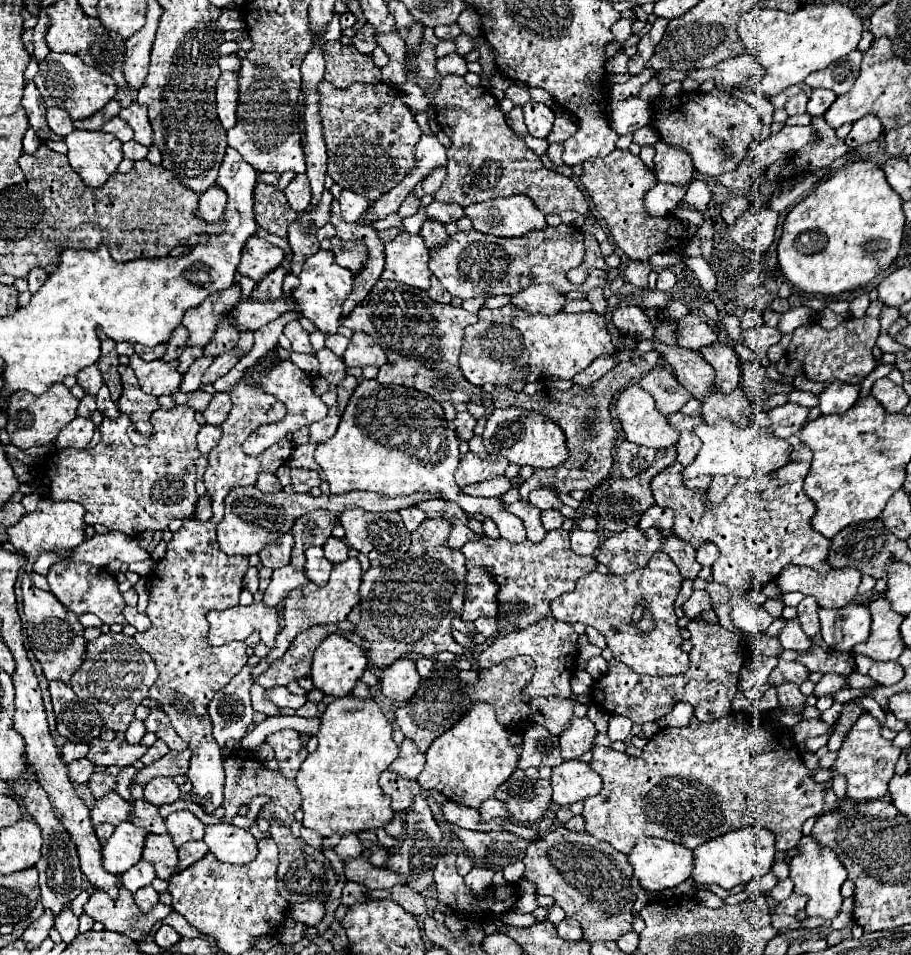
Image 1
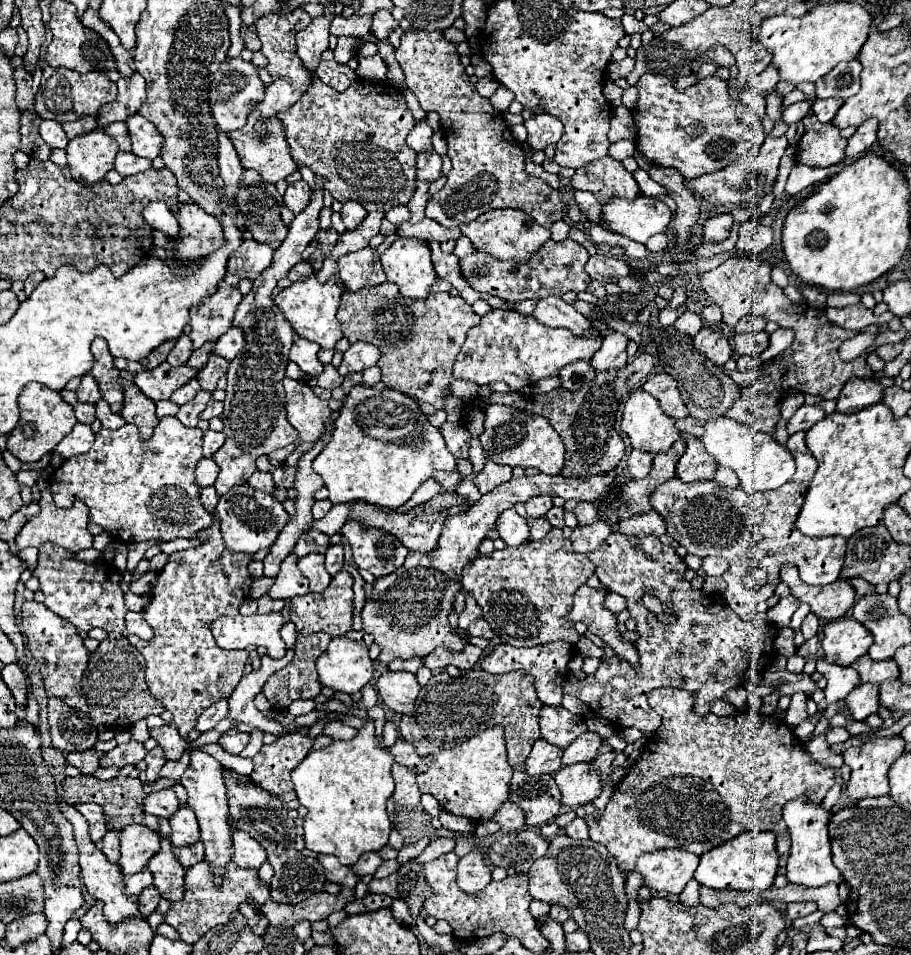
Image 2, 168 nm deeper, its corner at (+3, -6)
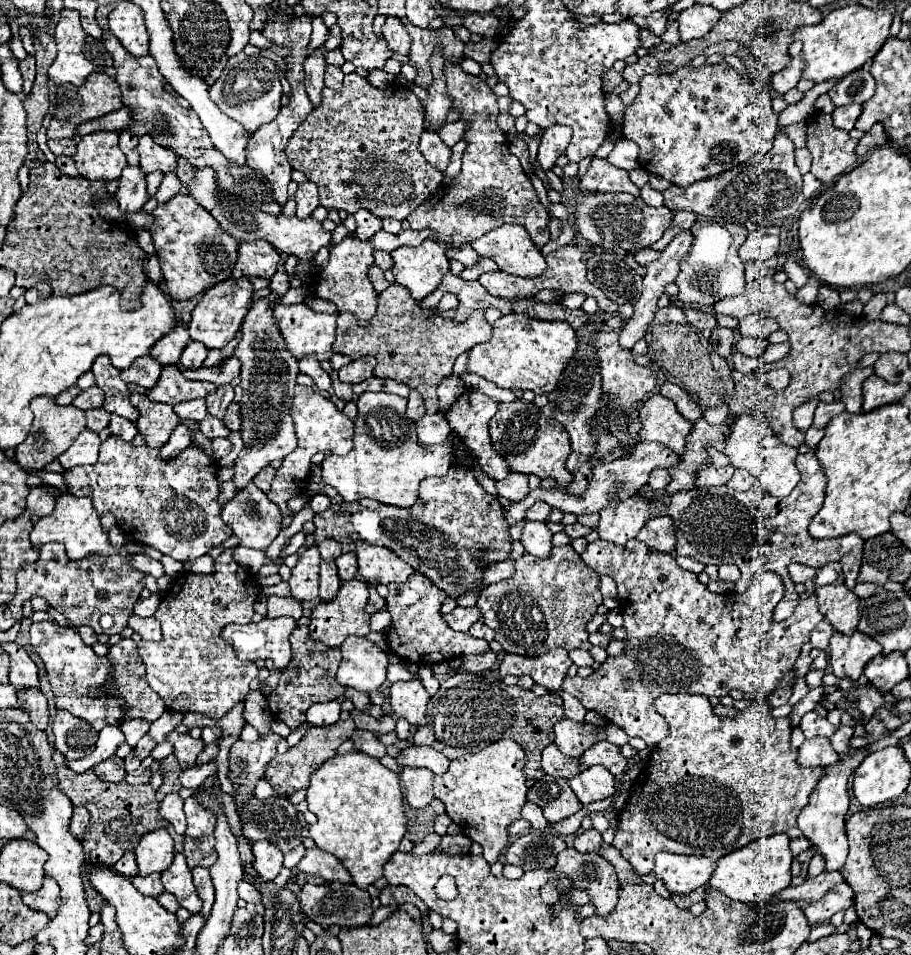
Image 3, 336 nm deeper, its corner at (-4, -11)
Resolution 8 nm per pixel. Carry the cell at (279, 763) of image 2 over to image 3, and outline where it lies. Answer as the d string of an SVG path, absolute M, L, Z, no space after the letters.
M346 719L346 721L338 721L330 727L310 727L304 737L300 739L298 745L290 747L284 755L276 755L272 761L270 761L270 767L264 775L266 781L270 781L270 785L280 793L280 795L292 795L294 791L298 789L306 789L310 785L310 775L320 767L324 765L324 761L332 759L336 755L336 749L340 747L340 743L344 743L346 739L352 737L356 725L352 719Z

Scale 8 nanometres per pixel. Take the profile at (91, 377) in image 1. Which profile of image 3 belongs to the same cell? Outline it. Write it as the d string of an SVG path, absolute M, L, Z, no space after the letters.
M92 385L92 387L86 389L86 391L82 391L82 393L72 401L72 405L78 407L78 409L82 409L82 411L98 409L98 407L102 407L102 403L104 403L104 395L102 395L102 391L100 391L96 385Z

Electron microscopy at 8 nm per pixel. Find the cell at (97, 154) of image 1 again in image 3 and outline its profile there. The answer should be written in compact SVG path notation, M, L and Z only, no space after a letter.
M90 133L80 139L74 155L76 167L82 177L90 181L120 179L126 167L126 155L118 147L118 133Z

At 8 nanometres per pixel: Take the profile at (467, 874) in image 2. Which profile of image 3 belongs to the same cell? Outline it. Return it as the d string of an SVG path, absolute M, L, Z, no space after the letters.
M502 739L480 753L462 755L450 763L444 775L434 777L434 797L446 805L446 813L452 817L466 837L478 841L484 847L482 857L488 863L496 863L504 847L510 843L508 827L520 819L522 805L526 803L526 777L524 777L524 749L512 739Z

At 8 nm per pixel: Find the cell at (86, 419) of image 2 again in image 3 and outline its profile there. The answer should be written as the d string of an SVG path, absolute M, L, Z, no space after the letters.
M90 409L90 411L86 411L86 419L88 419L88 429L100 433L104 427L108 427L110 413L104 409Z

